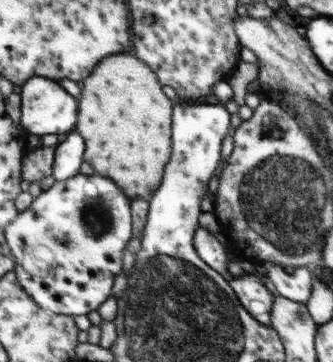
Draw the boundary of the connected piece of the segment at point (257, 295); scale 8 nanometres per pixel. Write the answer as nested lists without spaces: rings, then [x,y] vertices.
[[[245,274],[245,276],[234,276],[228,279],[233,285],[233,289],[240,297],[241,305],[258,322],[266,326],[272,326],[272,310],[276,295],[272,293],[269,287],[266,287],[256,274]]]

